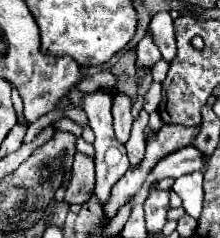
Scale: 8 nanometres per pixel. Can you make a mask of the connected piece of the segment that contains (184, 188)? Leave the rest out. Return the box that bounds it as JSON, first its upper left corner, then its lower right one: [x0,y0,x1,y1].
[172,172,202,220]

